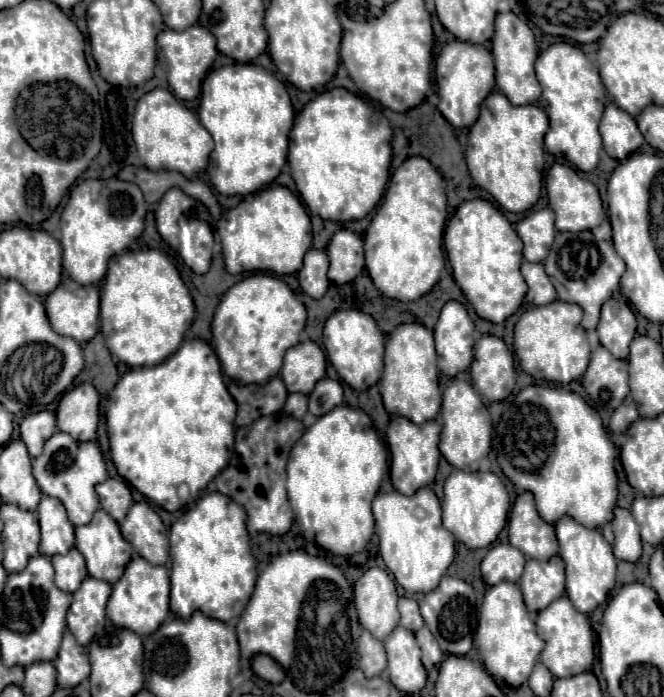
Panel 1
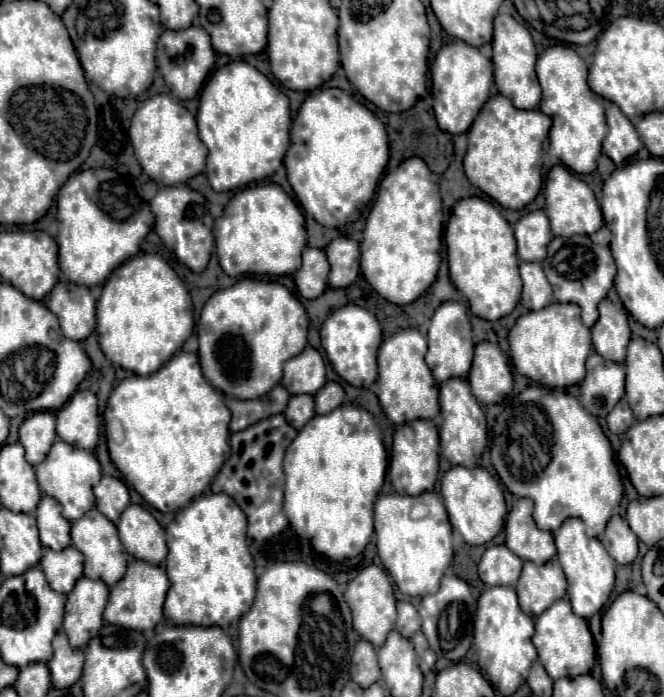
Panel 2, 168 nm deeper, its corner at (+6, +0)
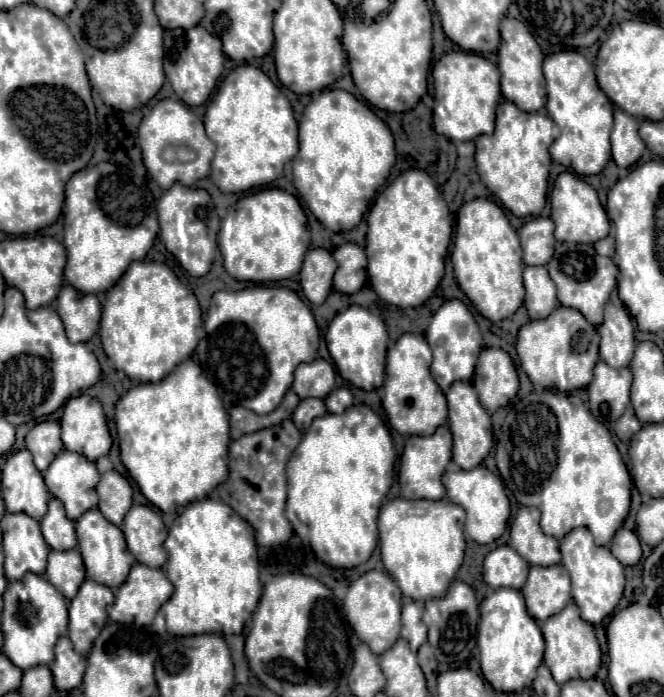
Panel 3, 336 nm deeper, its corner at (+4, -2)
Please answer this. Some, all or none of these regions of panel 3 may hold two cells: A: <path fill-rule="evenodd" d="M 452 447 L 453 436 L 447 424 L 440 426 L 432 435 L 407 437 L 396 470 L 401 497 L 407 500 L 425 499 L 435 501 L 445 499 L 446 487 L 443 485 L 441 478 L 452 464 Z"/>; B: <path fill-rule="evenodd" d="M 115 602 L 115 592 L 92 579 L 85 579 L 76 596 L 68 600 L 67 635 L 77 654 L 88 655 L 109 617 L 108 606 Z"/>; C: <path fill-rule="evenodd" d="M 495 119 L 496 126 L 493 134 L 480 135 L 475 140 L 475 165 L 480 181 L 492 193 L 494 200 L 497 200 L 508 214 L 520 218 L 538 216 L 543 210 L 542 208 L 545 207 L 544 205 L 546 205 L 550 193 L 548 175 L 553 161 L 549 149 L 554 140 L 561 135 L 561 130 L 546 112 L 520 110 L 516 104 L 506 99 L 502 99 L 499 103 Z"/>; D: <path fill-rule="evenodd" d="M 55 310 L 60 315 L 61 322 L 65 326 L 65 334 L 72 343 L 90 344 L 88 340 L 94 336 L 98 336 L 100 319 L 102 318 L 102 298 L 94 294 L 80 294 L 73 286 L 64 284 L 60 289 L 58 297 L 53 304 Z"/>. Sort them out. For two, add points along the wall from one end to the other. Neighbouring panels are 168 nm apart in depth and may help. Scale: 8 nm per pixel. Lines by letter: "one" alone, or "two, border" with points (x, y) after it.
A: one
B: one
C: one
D: one

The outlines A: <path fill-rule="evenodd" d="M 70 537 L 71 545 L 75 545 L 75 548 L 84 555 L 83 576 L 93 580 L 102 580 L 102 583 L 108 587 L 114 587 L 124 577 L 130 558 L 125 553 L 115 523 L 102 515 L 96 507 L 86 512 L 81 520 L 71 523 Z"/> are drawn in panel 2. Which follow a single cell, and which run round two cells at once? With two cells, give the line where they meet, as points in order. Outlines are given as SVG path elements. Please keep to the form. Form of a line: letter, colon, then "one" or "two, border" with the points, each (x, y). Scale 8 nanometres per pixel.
A: one

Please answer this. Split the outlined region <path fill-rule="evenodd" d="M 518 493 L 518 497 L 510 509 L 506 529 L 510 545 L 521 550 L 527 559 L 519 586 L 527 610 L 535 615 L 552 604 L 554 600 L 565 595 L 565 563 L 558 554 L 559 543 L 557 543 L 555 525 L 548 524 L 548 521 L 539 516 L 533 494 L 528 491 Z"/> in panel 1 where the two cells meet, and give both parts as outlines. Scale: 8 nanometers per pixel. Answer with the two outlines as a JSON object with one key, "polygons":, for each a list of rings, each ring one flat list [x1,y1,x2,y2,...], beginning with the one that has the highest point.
{"polygons":[[[518,493,507,521,508,542,521,550,525,559,548,561,559,553,555,525,539,516,533,494]],[[559,554,548,561,527,559,519,581,524,604,532,615,558,600,566,592,565,563]]]}

